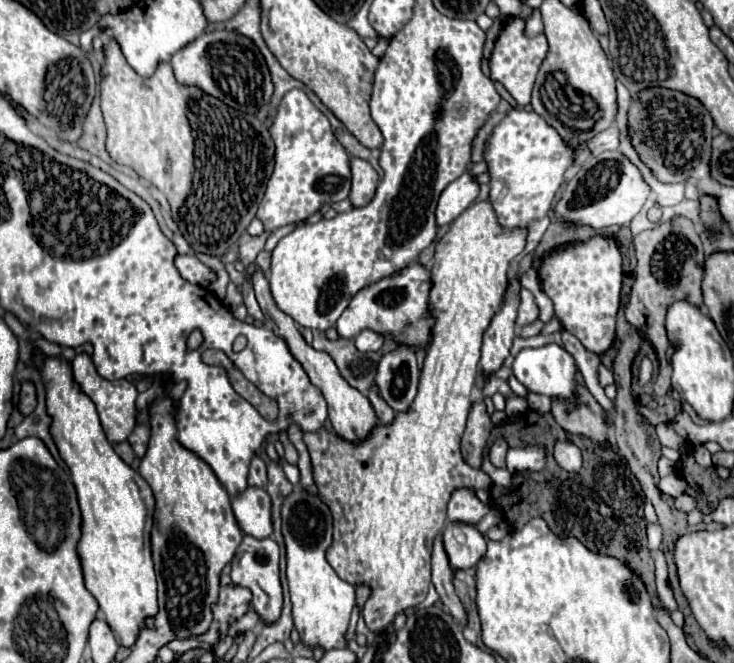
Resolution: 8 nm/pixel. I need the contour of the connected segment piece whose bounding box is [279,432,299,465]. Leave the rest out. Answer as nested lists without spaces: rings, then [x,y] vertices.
[[[286,432],[279,433],[279,440],[284,446],[284,459],[293,465],[296,465],[299,459],[297,450],[294,448],[293,444],[289,441]]]

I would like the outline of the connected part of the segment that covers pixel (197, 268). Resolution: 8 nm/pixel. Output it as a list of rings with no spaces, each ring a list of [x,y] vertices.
[[[176,256],[176,268],[188,282],[198,284],[202,288],[208,288],[216,280],[216,272],[194,256]]]

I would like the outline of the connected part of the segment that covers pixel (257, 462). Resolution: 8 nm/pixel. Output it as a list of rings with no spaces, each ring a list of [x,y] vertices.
[[[254,456],[250,462],[250,472],[248,472],[248,484],[250,486],[264,486],[264,482],[268,482],[266,476],[266,464],[262,458]]]

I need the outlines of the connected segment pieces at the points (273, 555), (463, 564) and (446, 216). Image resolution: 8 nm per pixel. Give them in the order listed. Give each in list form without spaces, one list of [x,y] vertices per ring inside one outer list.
[[[244,534],[234,558],[232,558],[232,572],[230,578],[236,586],[244,586],[252,590],[252,608],[260,614],[262,622],[270,624],[276,622],[282,610],[282,586],[280,586],[280,568],[278,568],[278,544],[272,538],[254,538]]]
[[[446,522],[442,538],[452,570],[476,566],[476,562],[484,556],[488,542],[476,526],[462,522]]]
[[[464,172],[458,180],[450,182],[438,200],[436,206],[436,224],[438,226],[448,226],[454,222],[478,196],[478,186],[472,182],[472,174]]]

